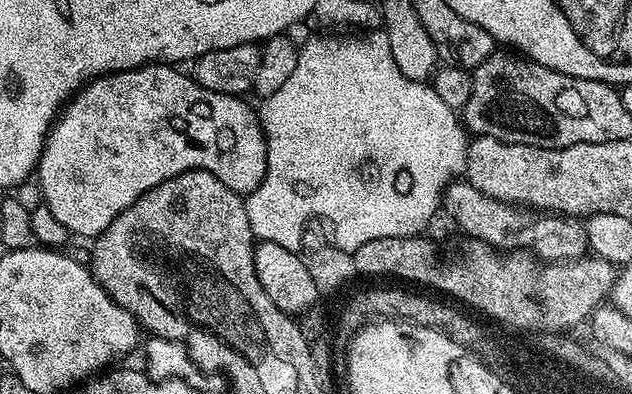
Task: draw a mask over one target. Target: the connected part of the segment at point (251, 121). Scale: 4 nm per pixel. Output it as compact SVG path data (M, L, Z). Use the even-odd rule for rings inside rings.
M152 62L143 65L142 68L130 68L127 72L112 72L105 76L97 76L94 80L87 81L74 97L67 101L62 109L61 115L52 123L50 132L47 133L47 142L43 145L43 153L39 155L37 165L37 177L39 176L39 188L43 191L42 203L65 226L72 237L91 236L97 238L137 198L141 198L149 190L153 190L163 180L168 180L174 176L179 176L183 172L198 170L208 172L216 176L229 190L246 194L252 192L265 178L267 169L267 135L263 133L263 126L260 117L246 104L246 99L239 96L227 96L225 93L217 93L213 90L203 89L195 83L190 75L185 71L178 72L178 67L167 62Z

